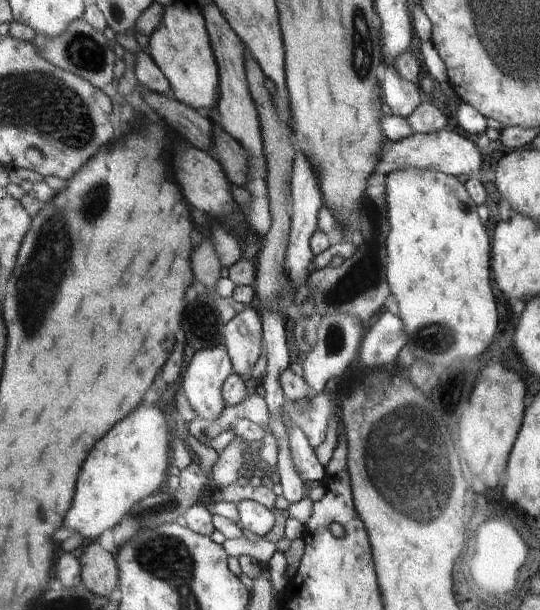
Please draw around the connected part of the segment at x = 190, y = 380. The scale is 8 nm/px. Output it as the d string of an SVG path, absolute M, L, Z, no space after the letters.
M224 344L200 349L191 356L188 365L184 367L181 388L186 392L186 398L198 417L213 421L225 411L226 403L223 399L222 384L233 372L234 364Z

